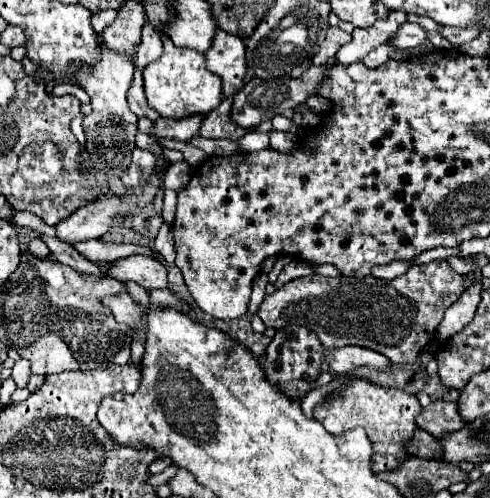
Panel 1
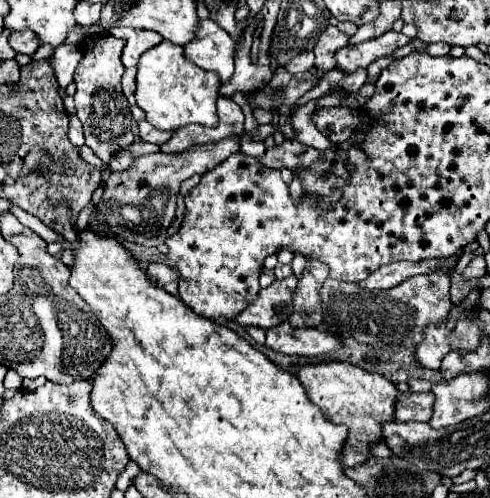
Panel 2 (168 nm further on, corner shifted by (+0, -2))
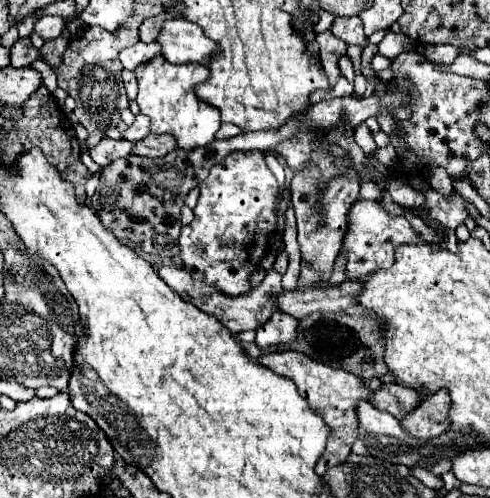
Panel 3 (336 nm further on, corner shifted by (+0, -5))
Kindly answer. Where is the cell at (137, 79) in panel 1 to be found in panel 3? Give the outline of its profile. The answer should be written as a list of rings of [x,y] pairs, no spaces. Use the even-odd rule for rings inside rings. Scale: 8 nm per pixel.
[[[123,70],[123,84],[125,84],[125,90],[127,90],[129,100],[135,100],[135,96],[137,96],[137,82],[135,82],[135,74],[133,74],[133,72]]]

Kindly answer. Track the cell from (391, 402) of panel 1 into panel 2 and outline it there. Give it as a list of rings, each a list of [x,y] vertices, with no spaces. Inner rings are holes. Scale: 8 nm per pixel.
[[[323,361],[323,363],[299,365],[299,367],[293,367],[293,371],[303,383],[311,403],[321,407],[321,411],[329,421],[347,425],[349,435],[341,451],[341,465],[357,467],[365,463],[365,459],[369,457],[369,445],[373,441],[379,441],[381,437],[381,423],[393,419],[393,399],[397,399],[397,393],[399,393],[397,387],[389,383],[385,377],[373,375],[345,361],[343,363]]]

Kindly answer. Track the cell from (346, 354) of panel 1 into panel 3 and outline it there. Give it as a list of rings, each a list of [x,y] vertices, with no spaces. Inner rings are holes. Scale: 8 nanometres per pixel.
[[[285,312],[273,314],[271,320],[257,330],[255,342],[259,348],[267,348],[273,344],[291,344],[293,338],[297,336],[297,324],[299,324],[297,318]]]

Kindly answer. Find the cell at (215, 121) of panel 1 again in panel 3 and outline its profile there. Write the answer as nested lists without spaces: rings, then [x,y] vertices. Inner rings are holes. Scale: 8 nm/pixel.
[[[149,134],[143,140],[135,142],[133,146],[133,154],[137,156],[149,156],[149,158],[159,158],[169,154],[169,150],[177,148],[177,140],[171,134]]]

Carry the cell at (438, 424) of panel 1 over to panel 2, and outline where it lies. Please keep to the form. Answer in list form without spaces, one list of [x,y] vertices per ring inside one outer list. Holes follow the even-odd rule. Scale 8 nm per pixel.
[[[399,393],[395,401],[397,421],[429,421],[433,413],[433,393]]]

